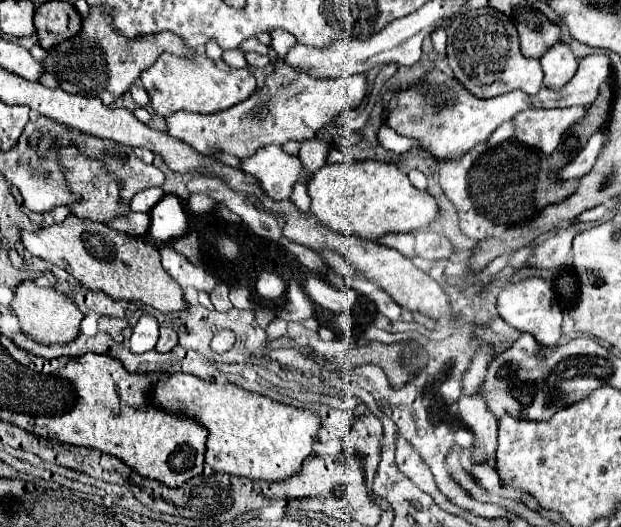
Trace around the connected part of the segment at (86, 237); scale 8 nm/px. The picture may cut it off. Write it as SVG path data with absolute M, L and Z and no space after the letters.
M75 215L67 217L63 223L43 227L35 233L21 231L21 241L31 255L71 271L69 275L73 275L83 287L91 291L103 291L117 301L139 301L163 313L183 309L187 311L185 291L161 267L161 255L153 243L117 233L103 223L79 219Z

